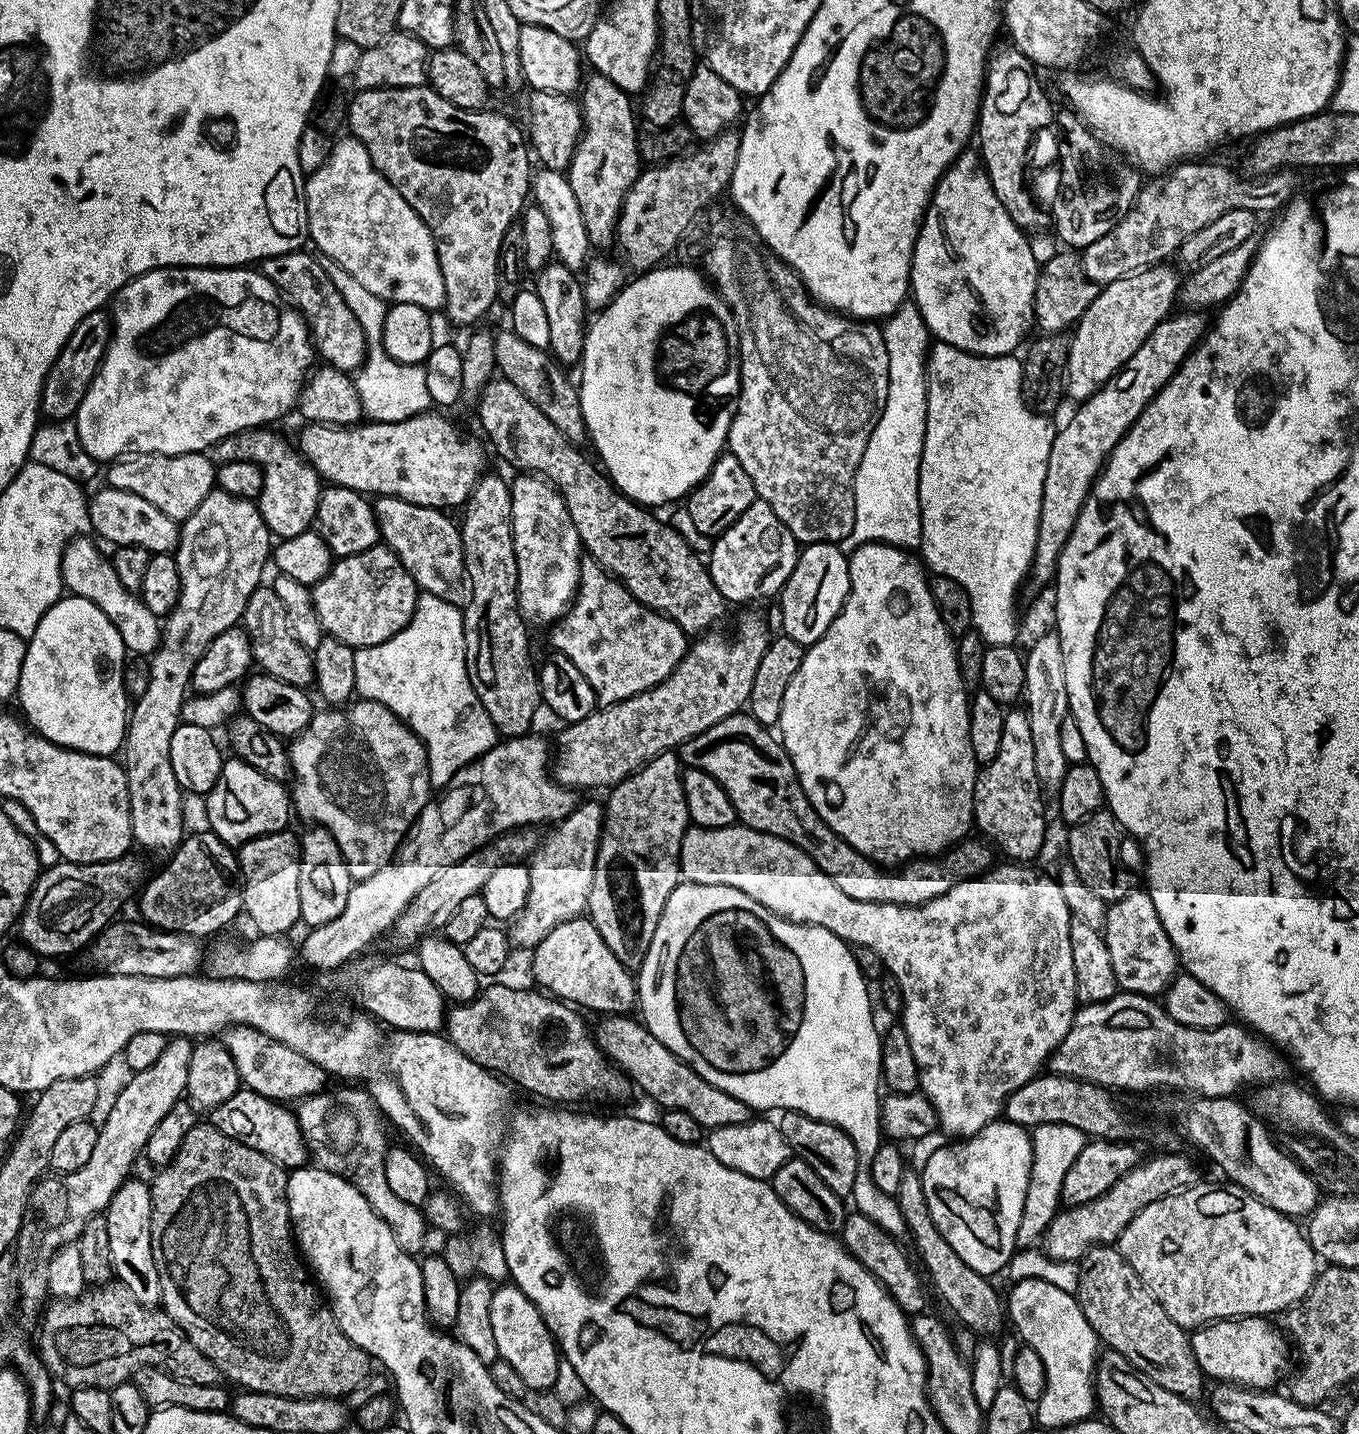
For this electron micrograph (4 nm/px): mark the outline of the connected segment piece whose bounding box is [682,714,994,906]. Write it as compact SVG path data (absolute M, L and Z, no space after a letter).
M737 714L722 718L714 726L710 726L702 734L689 740L682 748L682 760L685 765L693 764L693 769L708 772L730 794L730 802L734 802L739 823L745 824L766 834L774 834L802 850L820 867L830 874L830 879L850 898L858 898L858 902L874 902L875 904L925 904L942 894L946 894L958 882L968 880L971 876L980 876L993 867L993 849L983 839L965 839L957 843L943 854L933 854L927 858L913 858L895 870L885 870L875 860L869 860L858 850L854 850L841 836L817 814L810 798L800 785L798 774L794 770L792 760L783 743L769 729L760 725L747 714Z

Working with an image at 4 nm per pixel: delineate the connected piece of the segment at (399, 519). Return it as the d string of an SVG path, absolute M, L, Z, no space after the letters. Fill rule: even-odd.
M397 496L379 497L374 507L380 540L402 562L414 578L417 589L457 606L467 604L468 575L464 569L464 547L457 521L452 521L447 511L414 506L414 502L400 500Z

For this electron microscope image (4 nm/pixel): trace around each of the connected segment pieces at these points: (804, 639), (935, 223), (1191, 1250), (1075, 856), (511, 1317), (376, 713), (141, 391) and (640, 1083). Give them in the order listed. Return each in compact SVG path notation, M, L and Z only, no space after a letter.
M810 544L797 555L790 578L778 597L783 635L802 645L818 642L844 608L850 590L848 556L835 544Z
M972 150L961 152L959 158L948 167L947 172L938 181L936 189L932 192L932 203L924 211L924 218L920 222L920 233L916 239L914 254L912 255L910 300L922 314L929 333L941 344L949 344L963 352L972 352L976 356L1006 356L1015 353L1017 351L1015 348L1019 346L1020 339L1023 338L1028 324L1030 328L1034 320L1032 307L1034 306L1034 294L1036 293L1037 271L1038 265L1034 258L1032 241L1025 234L1025 231L1015 224L1013 218L1010 218L1010 214L1007 213L1006 208L998 200L990 178L985 172L984 165L981 163L981 157Z
M1197 1186L1188 1188L1184 1192L1175 1192L1172 1196L1162 1198L1158 1202L1150 1202L1150 1206L1146 1206L1146 1210L1142 1210L1134 1218L1134 1222L1130 1222L1130 1226L1126 1226L1126 1230L1122 1230L1118 1241L1120 1252L1126 1258L1126 1262L1130 1262L1130 1266L1134 1270L1134 1274L1138 1274L1138 1278L1142 1278L1142 1282L1154 1294L1154 1298L1162 1306L1162 1310L1166 1310L1166 1314L1170 1314L1170 1318L1174 1318L1174 1322L1178 1322L1178 1326L1185 1330L1195 1330L1203 1328L1205 1324L1213 1324L1215 1320L1231 1320L1237 1316L1262 1316L1271 1317L1271 1312L1277 1314L1283 1313L1285 1310L1291 1309L1293 1306L1299 1305L1300 1301L1308 1295L1318 1275L1318 1257L1316 1251L1310 1246L1307 1235L1302 1231L1295 1219L1291 1216L1284 1216L1278 1210L1274 1210L1270 1206L1266 1206L1266 1202L1262 1202L1257 1196L1247 1195L1243 1188L1235 1186L1227 1186L1228 1188L1204 1188L1205 1186Z
M1101 810L1090 814L1090 818L1071 825L1067 831L1068 856L1066 860L1077 871L1078 878L1104 901L1111 902L1126 898L1128 892L1133 891L1134 884L1132 884L1131 874L1120 865L1122 829L1116 821L1116 815L1107 810Z
M505 1282L501 1288L500 1285L493 1287L490 1298L490 1318L487 1323L494 1329L494 1343L498 1346L499 1359L510 1362L510 1366L514 1366L516 1373L522 1377L522 1382L526 1382L526 1386L533 1393L547 1392L557 1387L556 1379L560 1376L562 1357L557 1349L556 1340L546 1326L538 1306L534 1306L534 1302L530 1302L530 1298L526 1298L526 1294L522 1294L522 1290L517 1284Z
M357 699L347 706L328 706L323 710L325 712L317 711L313 715L312 720L306 726L306 730L302 730L299 736L291 741L290 747L287 749L288 763L291 765L290 776L292 781L296 779L292 784L292 788L290 784L290 804L294 809L295 815L297 812L302 819L309 820L307 822L309 825L326 829L334 838L334 842L338 842L353 881L365 880L374 874L378 874L378 870L382 870L387 864L393 863L401 844L404 843L406 837L411 833L416 820L419 818L420 811L427 806L430 793L433 791L430 774L428 773L428 755L424 749L424 743L408 729L408 725L403 720L399 720L393 712L386 710L386 706L382 706L378 702Z
M248 266L238 268L155 268L135 276L126 286L119 288L110 304L110 323L112 339L96 377L92 379L86 398L74 417L78 437L90 458L97 462L115 462L133 454L155 454L158 456L177 456L187 452L207 453L217 444L235 432L247 428L271 425L271 420L284 416L297 407L300 390L310 375L314 360L314 341L304 317L291 307L284 293L279 292L259 270Z
M626 1014L603 1017L600 1025L595 1025L596 1044L604 1055L640 1088L661 1109L683 1110L691 1114L705 1130L722 1126L742 1126L753 1119L754 1109L742 1102L742 1098L734 1098L734 1094L726 1094L726 1090L718 1090L718 1086L710 1086L706 1078L699 1076L686 1062L682 1062L669 1048L662 1046L654 1034L639 1019Z

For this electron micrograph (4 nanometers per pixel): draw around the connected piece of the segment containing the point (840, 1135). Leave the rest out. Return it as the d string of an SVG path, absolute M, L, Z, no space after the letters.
M787 1110L779 1113L778 1123L786 1142L792 1148L792 1156L797 1160L806 1162L834 1194L842 1198L851 1197L854 1190L854 1178L858 1173L858 1155L854 1150L854 1140L846 1130L839 1128L837 1124L822 1122L818 1118L810 1118L801 1112L789 1112Z

